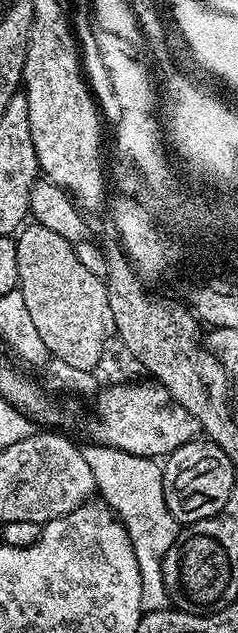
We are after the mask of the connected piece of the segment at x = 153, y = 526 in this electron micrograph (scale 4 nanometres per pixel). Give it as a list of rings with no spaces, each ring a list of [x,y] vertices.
[[[86,445],[84,459],[91,467],[98,493],[107,506],[117,515],[131,540],[135,558],[139,563],[143,612],[159,611],[168,607],[170,593],[164,581],[162,562],[170,548],[177,542],[181,526],[167,508],[163,496],[162,465],[154,458],[139,457],[123,452],[114,446]]]

